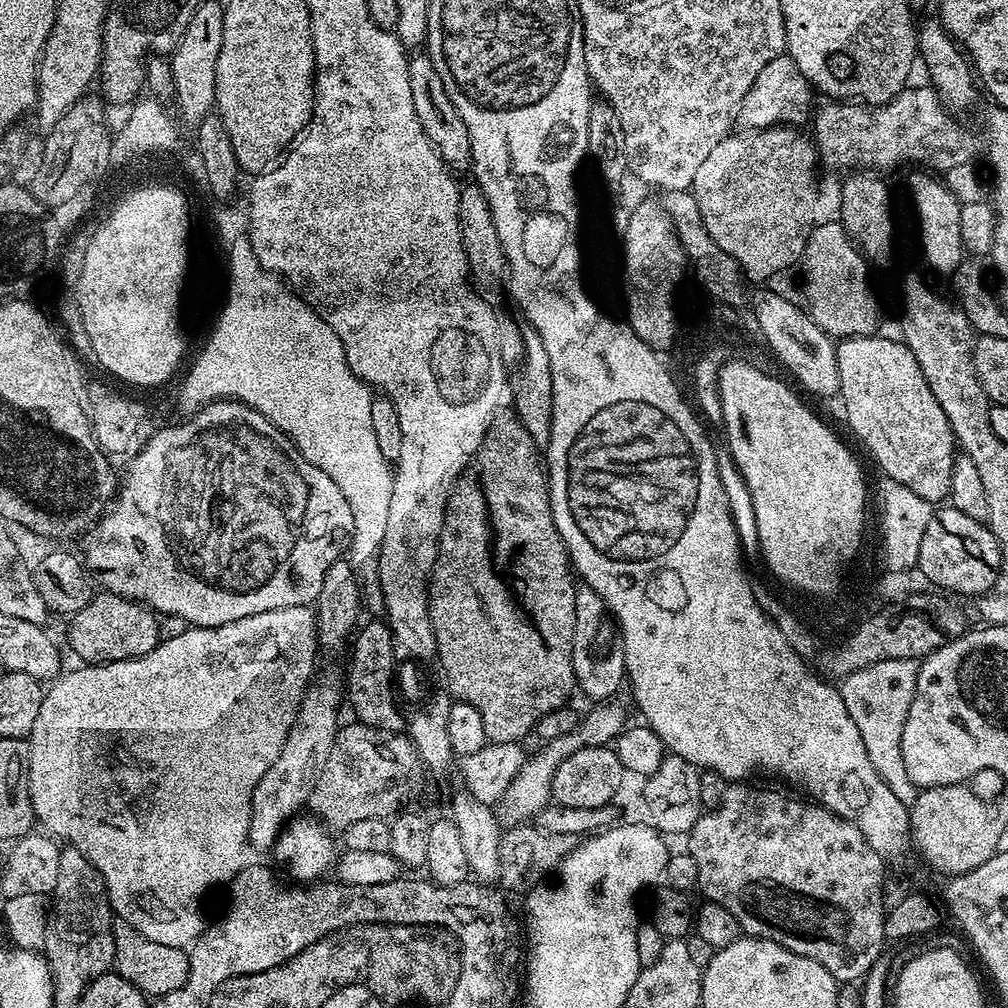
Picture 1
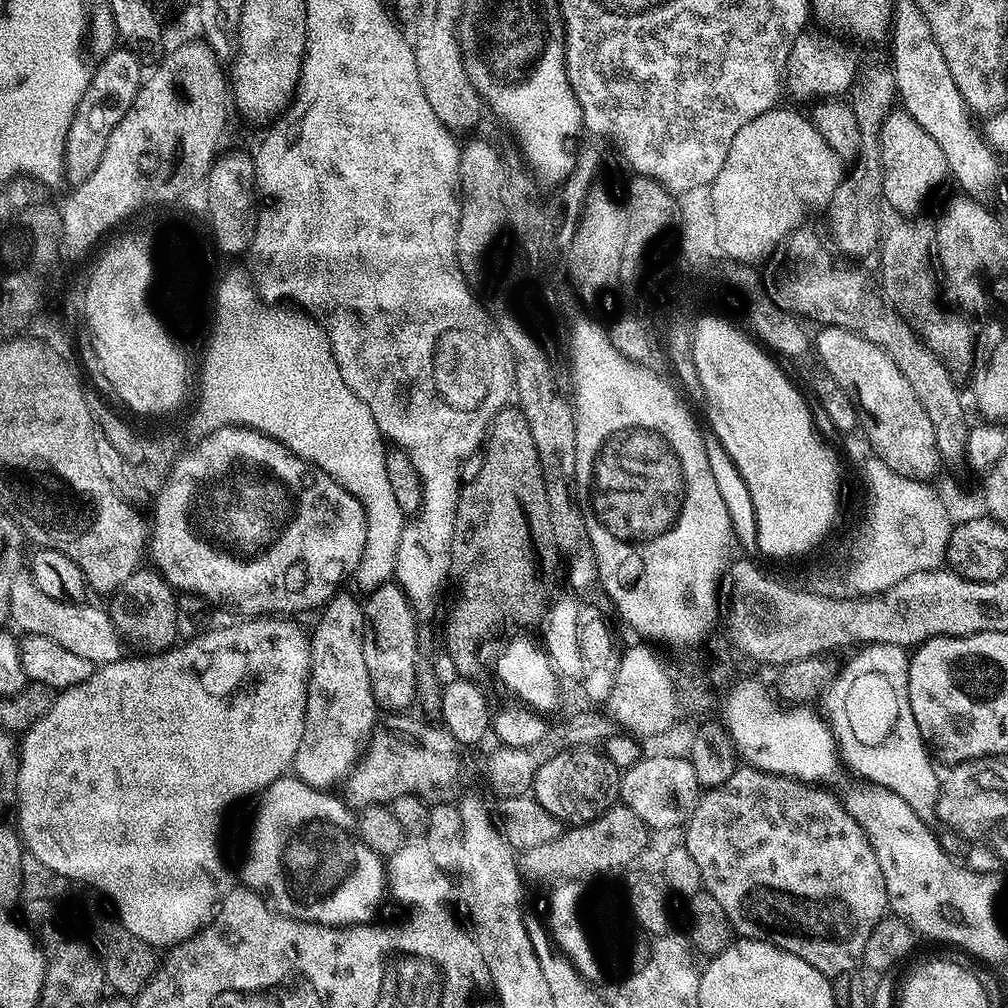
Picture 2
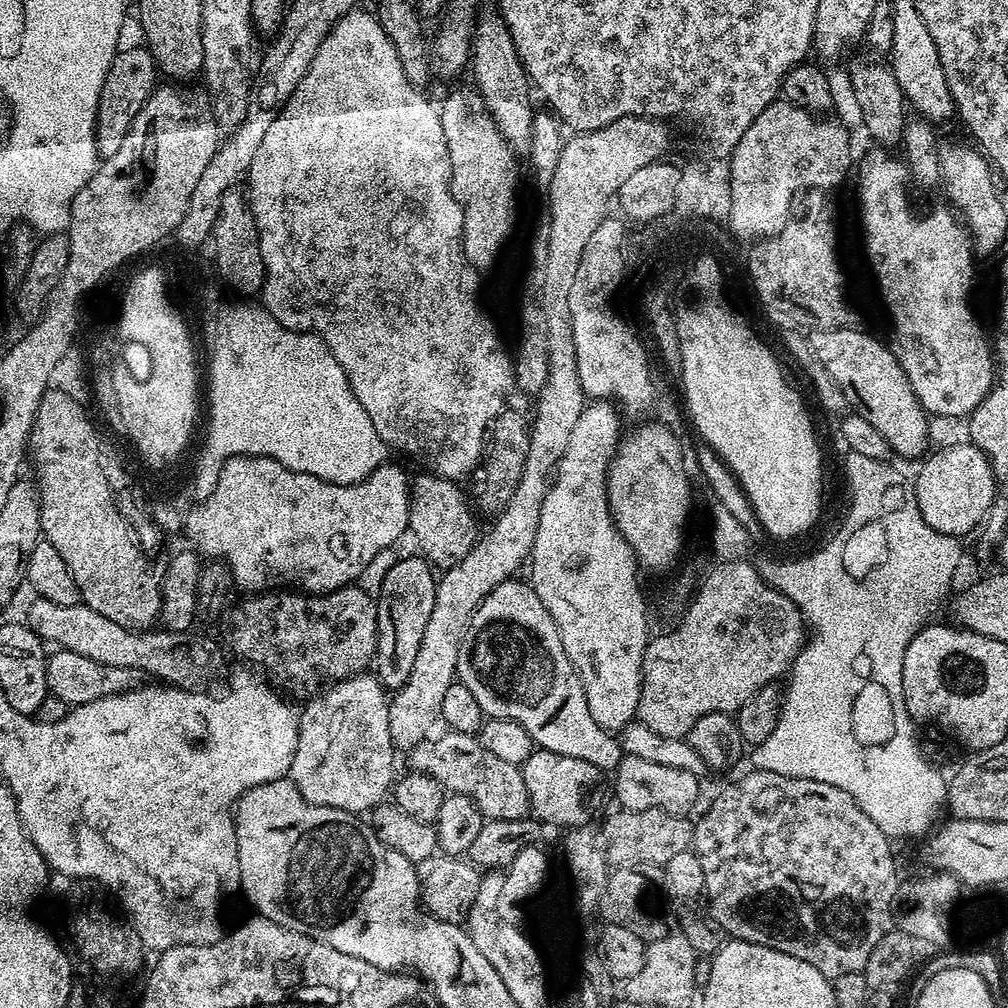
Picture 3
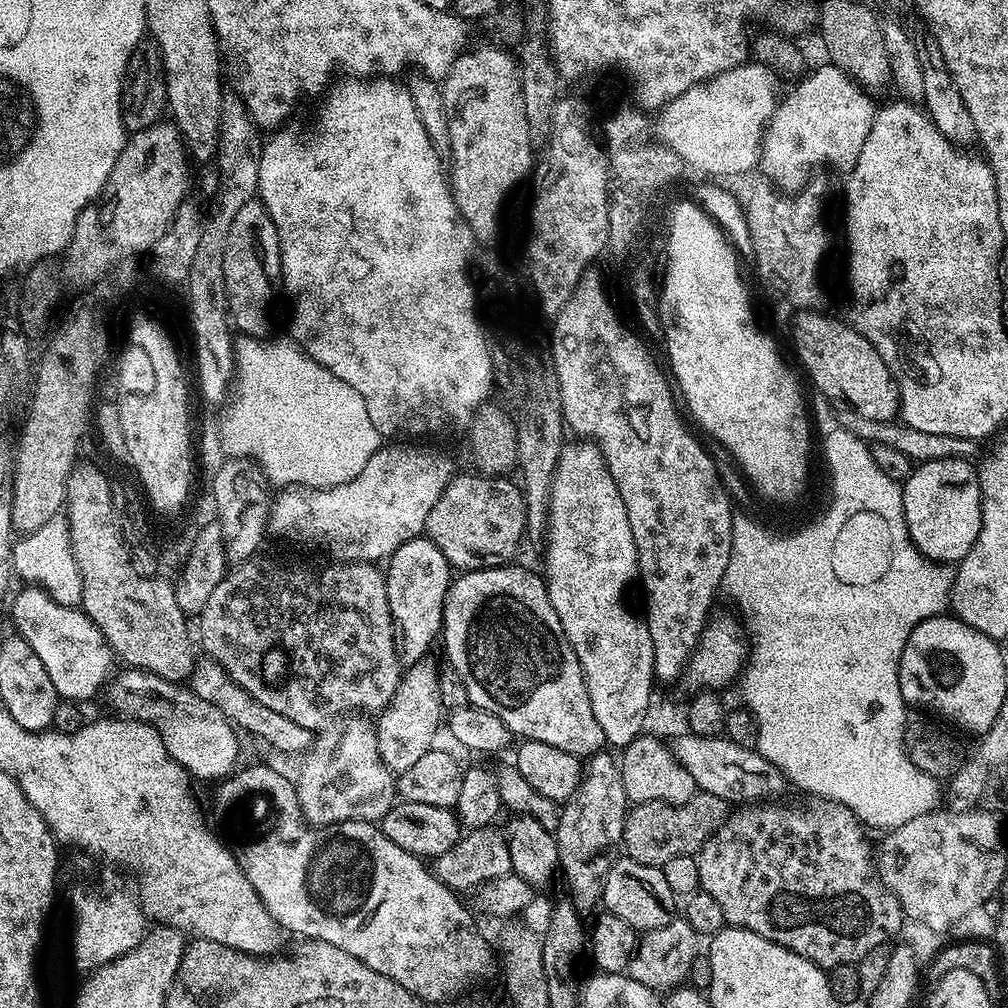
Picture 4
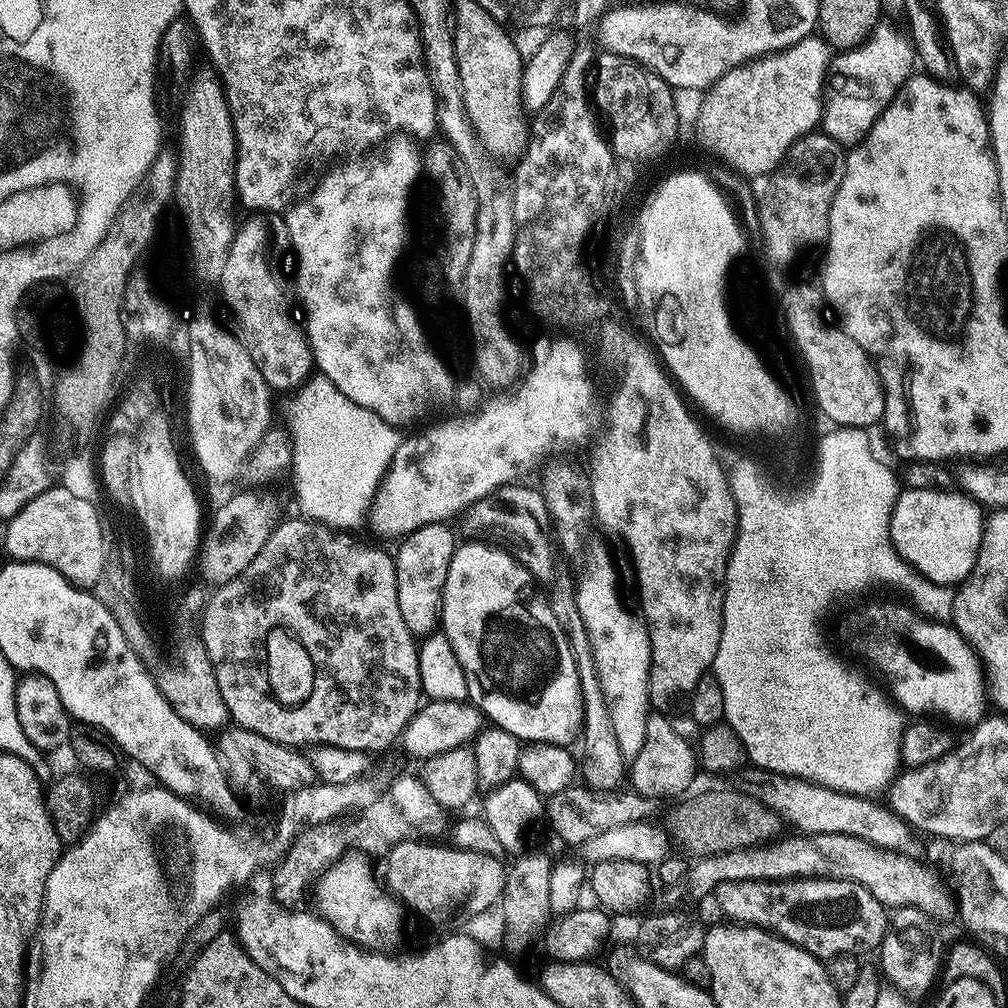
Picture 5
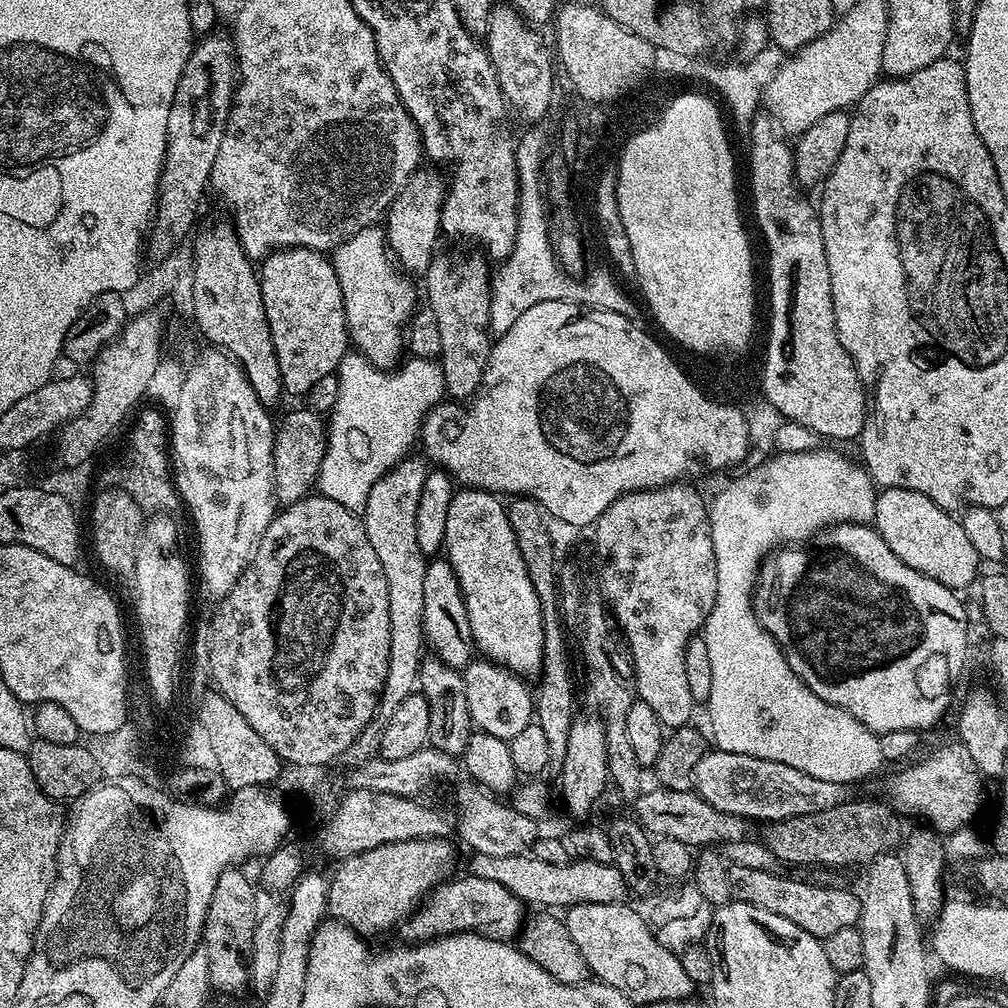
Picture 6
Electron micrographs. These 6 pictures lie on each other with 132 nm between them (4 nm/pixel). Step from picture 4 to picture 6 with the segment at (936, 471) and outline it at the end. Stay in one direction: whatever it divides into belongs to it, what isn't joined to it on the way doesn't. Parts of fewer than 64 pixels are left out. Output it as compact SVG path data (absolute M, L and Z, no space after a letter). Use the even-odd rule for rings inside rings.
M885 488L877 495L876 514L874 517L874 527L879 532L880 537L914 570L918 570L922 575L929 576L953 590L961 590L972 579L977 579L976 571L982 565L980 553L974 550L970 538L966 538L966 530L963 523L953 513L945 508L938 507L926 494L918 494L918 490L906 490L905 488Z

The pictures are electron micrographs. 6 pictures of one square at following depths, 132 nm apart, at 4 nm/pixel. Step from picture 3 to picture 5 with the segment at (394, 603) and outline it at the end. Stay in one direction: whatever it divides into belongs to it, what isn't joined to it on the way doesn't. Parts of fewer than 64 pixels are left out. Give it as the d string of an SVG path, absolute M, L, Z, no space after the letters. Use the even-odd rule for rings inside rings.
M447 523L427 524L418 530L408 533L399 541L400 549L395 549L396 581L398 582L398 606L402 606L402 618L406 618L406 626L413 636L423 638L437 627L440 619L440 603L444 597L446 586L446 570L450 570L452 555L458 547L458 539L448 529Z

